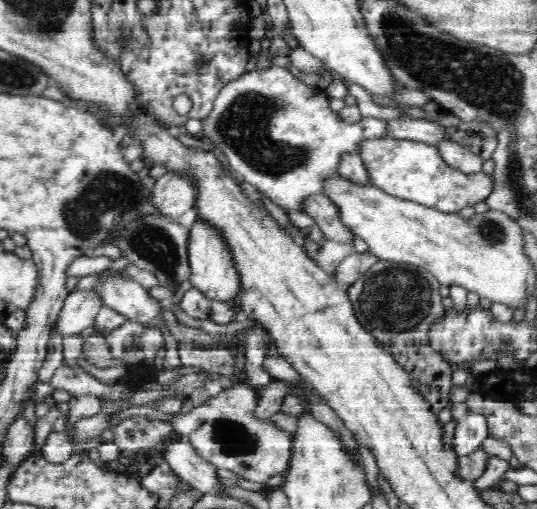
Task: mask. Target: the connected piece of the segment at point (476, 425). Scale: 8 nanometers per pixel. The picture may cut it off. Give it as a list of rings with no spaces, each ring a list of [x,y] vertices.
[[[451,402],[451,420],[455,421],[451,441],[453,453],[458,456],[469,455],[480,448],[487,436],[487,420],[484,415],[469,411],[462,403]]]

